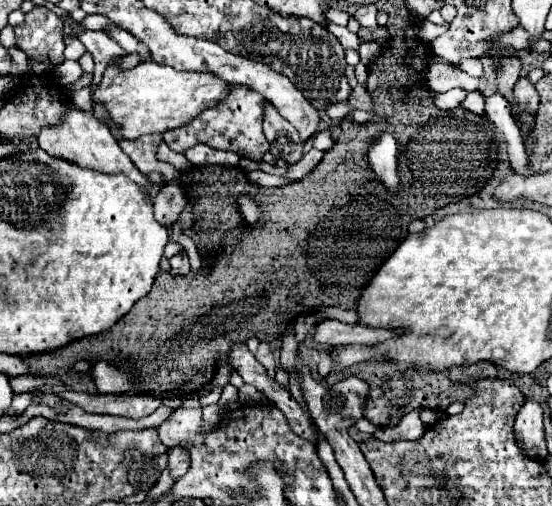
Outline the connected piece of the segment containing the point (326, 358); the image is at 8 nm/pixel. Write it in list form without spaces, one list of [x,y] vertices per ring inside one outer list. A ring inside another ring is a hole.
[[[318,349],[320,354],[320,362],[318,364],[318,372],[322,377],[326,377],[332,371],[332,360],[330,354],[325,349]]]

